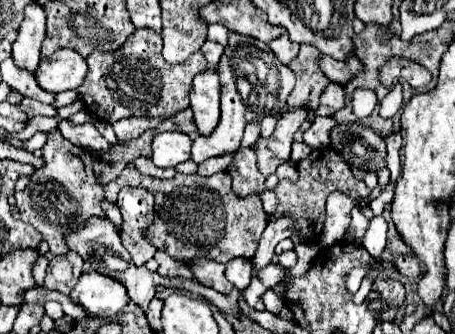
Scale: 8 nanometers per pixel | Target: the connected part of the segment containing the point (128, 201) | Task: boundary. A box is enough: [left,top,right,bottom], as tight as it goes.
[116,186,156,266]

